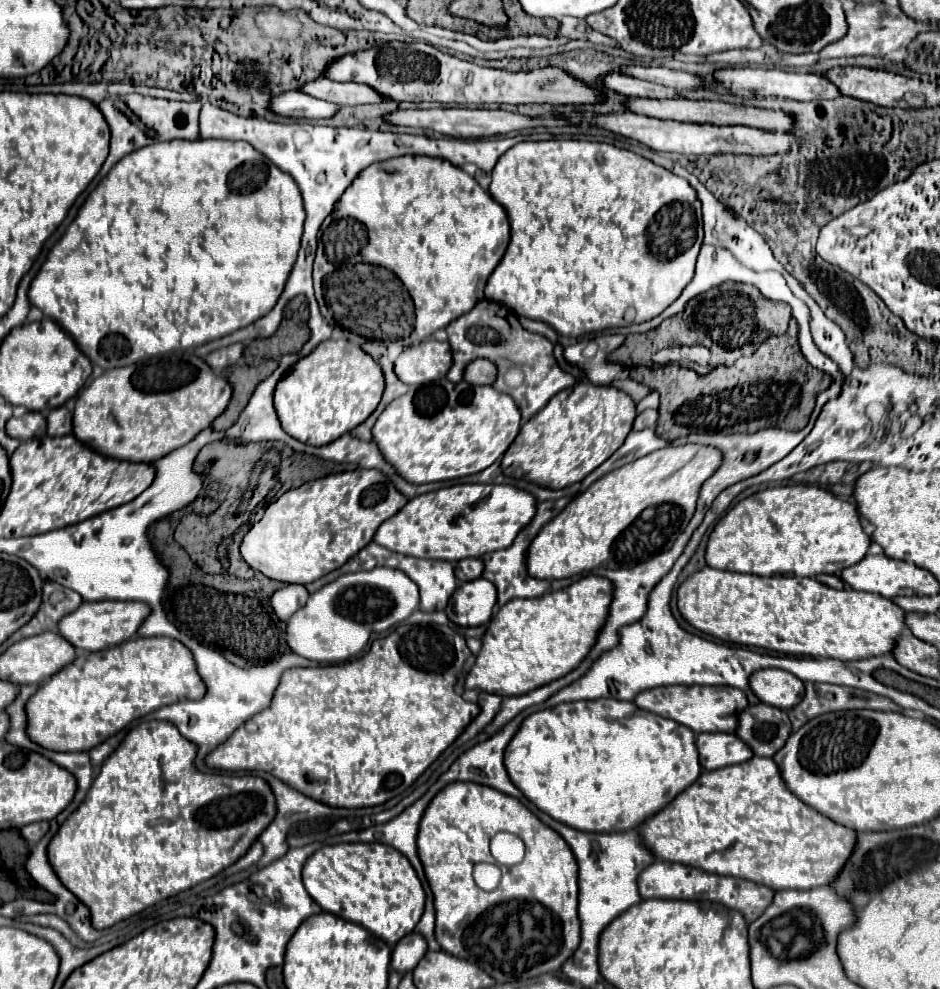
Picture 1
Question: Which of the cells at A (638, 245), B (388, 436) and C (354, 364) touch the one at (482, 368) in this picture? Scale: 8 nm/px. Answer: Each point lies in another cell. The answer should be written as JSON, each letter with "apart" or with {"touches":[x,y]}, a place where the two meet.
{"A":"apart","B":{"touches":[475,383]},"C":"apart"}

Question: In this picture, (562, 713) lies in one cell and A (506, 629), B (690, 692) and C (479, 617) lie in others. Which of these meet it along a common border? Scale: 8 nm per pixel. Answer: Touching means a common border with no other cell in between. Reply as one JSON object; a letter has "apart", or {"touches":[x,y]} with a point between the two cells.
{"A":"apart","B":{"touches":[665,717]},"C":"apart"}

